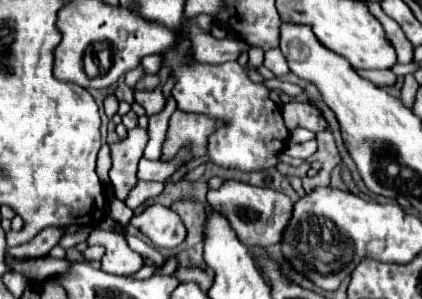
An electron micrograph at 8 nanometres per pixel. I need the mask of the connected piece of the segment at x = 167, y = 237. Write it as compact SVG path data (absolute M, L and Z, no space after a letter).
M163 205L147 207L141 215L135 215L129 223L137 227L143 235L147 235L155 247L161 249L173 249L187 237L187 229L181 217L173 209Z

